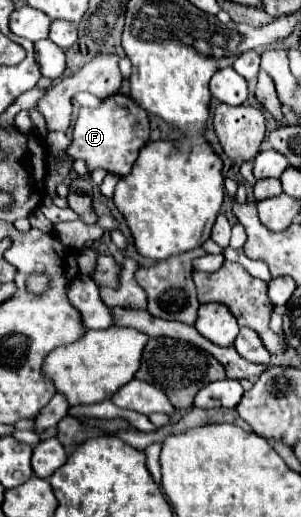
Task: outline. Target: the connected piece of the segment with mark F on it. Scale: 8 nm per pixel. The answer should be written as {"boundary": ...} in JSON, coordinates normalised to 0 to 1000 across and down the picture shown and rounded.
{"boundary":[[[382,184],[382,188],[349,191],[342,203],[322,211],[276,207],[262,215],[223,296],[243,308],[276,308],[296,335],[336,323],[362,335],[415,342],[435,335],[435,323],[442,323],[462,292],[488,280],[488,273],[495,273],[488,219],[475,211],[449,207],[449,199],[429,188]]]}

